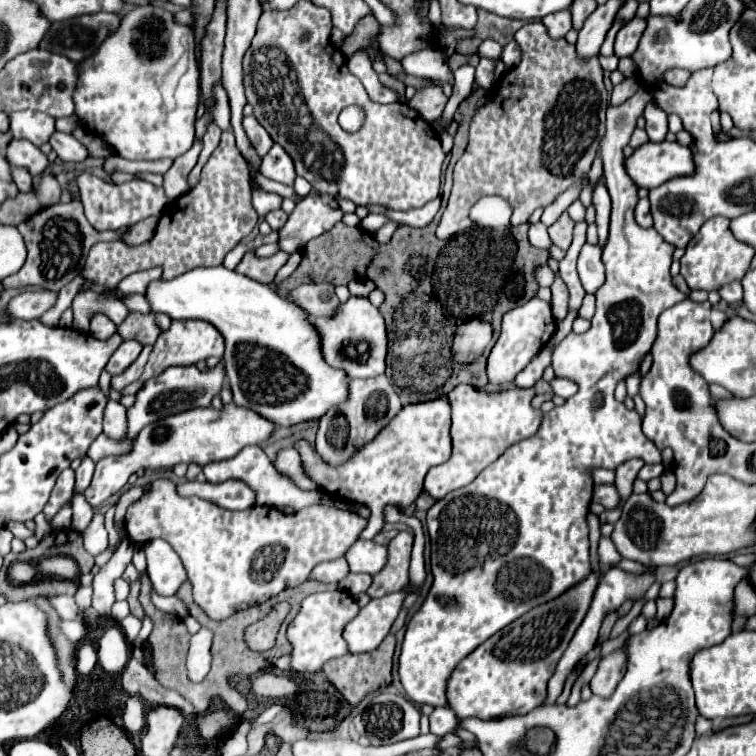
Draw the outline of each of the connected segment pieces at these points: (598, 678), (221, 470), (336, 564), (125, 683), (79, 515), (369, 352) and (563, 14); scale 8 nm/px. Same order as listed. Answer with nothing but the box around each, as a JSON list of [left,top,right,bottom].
[[590,647,626,697],[204,445,370,519],[310,557,348,583],[122,657,198,715],[72,491,94,533],[312,297,386,379],[542,9,572,37]]

